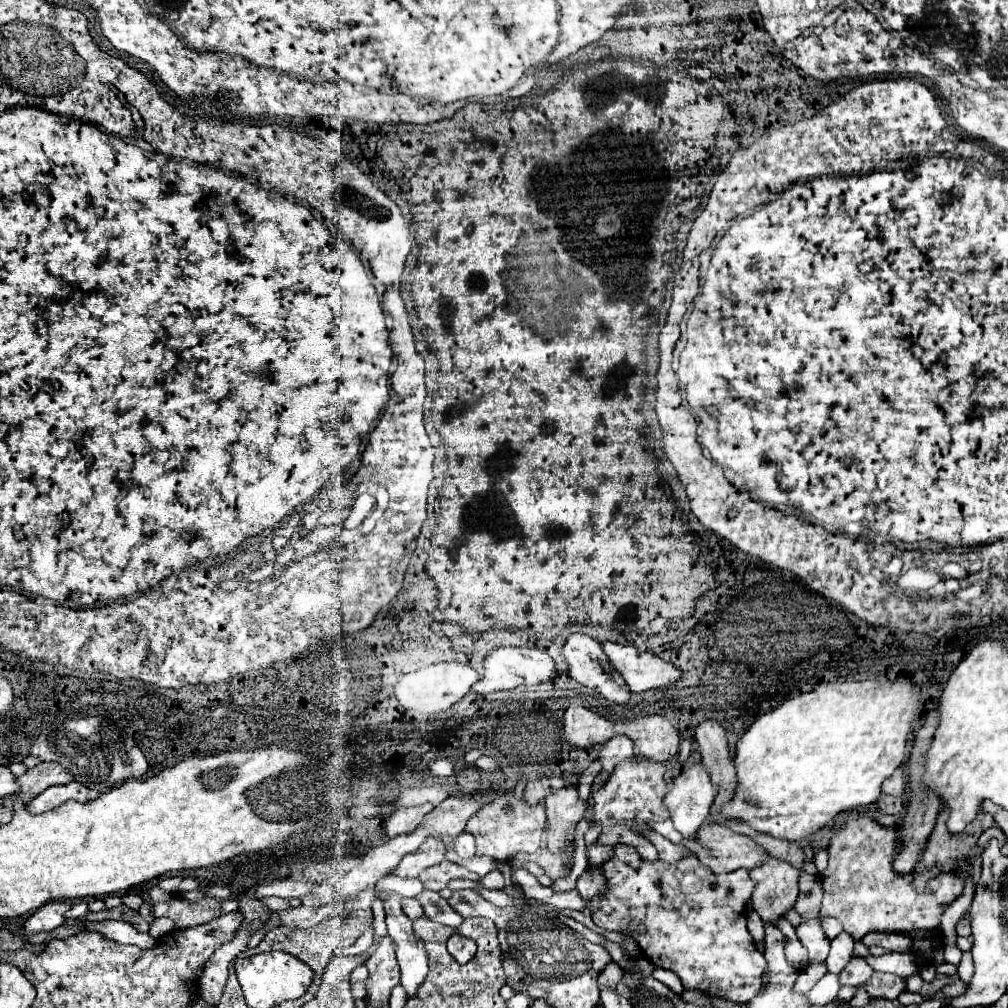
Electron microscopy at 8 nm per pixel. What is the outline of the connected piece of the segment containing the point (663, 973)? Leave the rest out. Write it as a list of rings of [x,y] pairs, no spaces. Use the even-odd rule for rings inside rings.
[[[657,967],[654,970],[653,977],[664,983],[664,985],[668,985],[676,995],[682,995],[682,991],[684,991],[682,983],[680,983],[680,979],[672,971]]]

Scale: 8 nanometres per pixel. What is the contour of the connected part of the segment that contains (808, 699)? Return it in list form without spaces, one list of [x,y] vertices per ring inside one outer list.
[[[908,679],[902,681],[846,681],[842,685],[834,683],[834,685],[822,685],[816,691],[810,693],[802,693],[786,703],[782,703],[780,707],[764,713],[760,719],[756,719],[750,729],[738,739],[736,743],[736,757],[734,757],[734,765],[736,765],[736,793],[734,797],[722,807],[720,815],[722,819],[734,819],[734,821],[744,821],[748,823],[752,829],[772,835],[776,839],[786,839],[786,841],[802,841],[808,839],[810,835],[814,835],[816,831],[824,829],[838,813],[842,811],[852,811],[858,807],[866,807],[870,803],[874,803],[880,797],[880,785],[884,779],[888,779],[904,761],[906,755],[906,741],[908,741],[908,733],[910,733],[910,725],[914,721],[914,715],[918,713],[922,705],[920,699],[920,691],[916,689],[916,685]]]

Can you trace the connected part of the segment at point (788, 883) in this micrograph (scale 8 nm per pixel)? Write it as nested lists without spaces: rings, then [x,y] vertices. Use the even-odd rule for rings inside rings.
[[[768,859],[762,867],[750,871],[756,881],[752,893],[752,907],[764,919],[764,923],[780,919],[794,907],[798,897],[800,871],[780,859]]]

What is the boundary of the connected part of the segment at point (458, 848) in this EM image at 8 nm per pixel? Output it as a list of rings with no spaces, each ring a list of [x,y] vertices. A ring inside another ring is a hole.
[[[464,833],[464,835],[460,835],[458,839],[454,839],[454,851],[456,851],[462,859],[472,859],[472,857],[474,857],[474,851],[476,851],[476,847],[474,847],[474,837],[468,835],[468,833]]]

